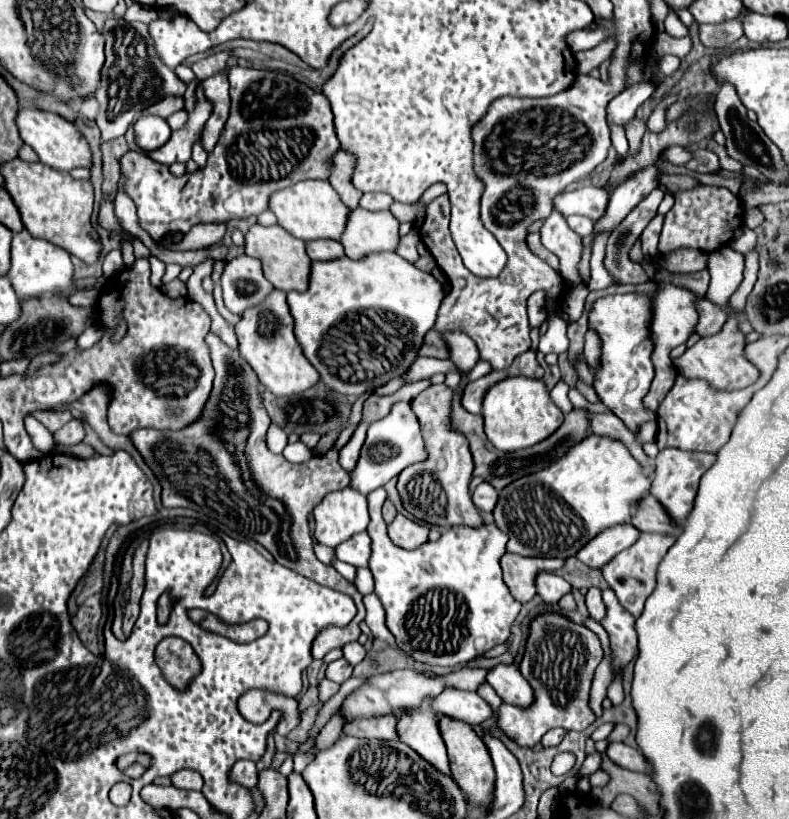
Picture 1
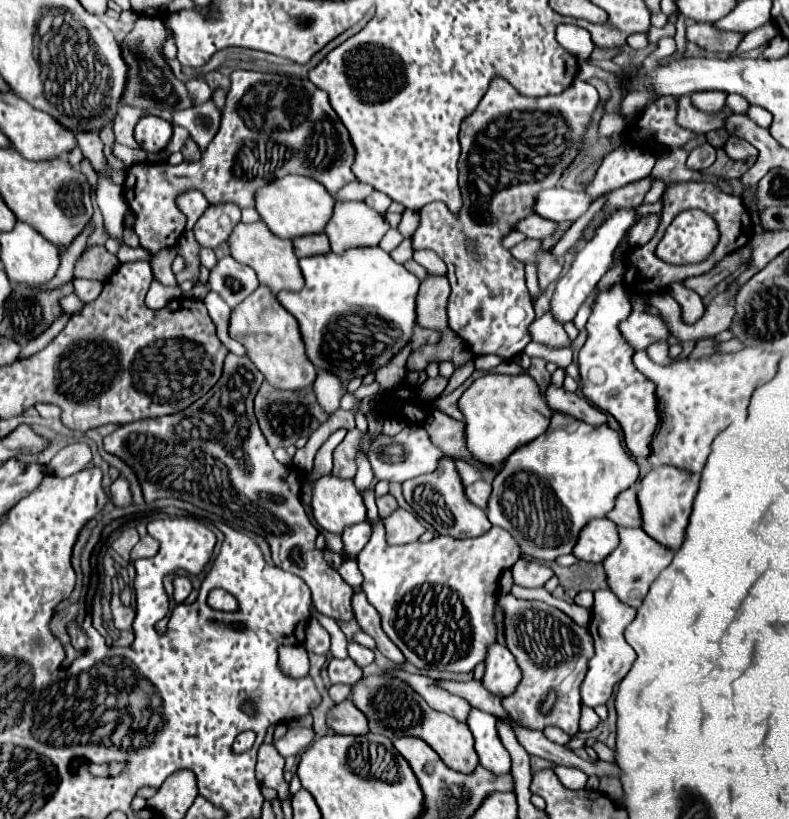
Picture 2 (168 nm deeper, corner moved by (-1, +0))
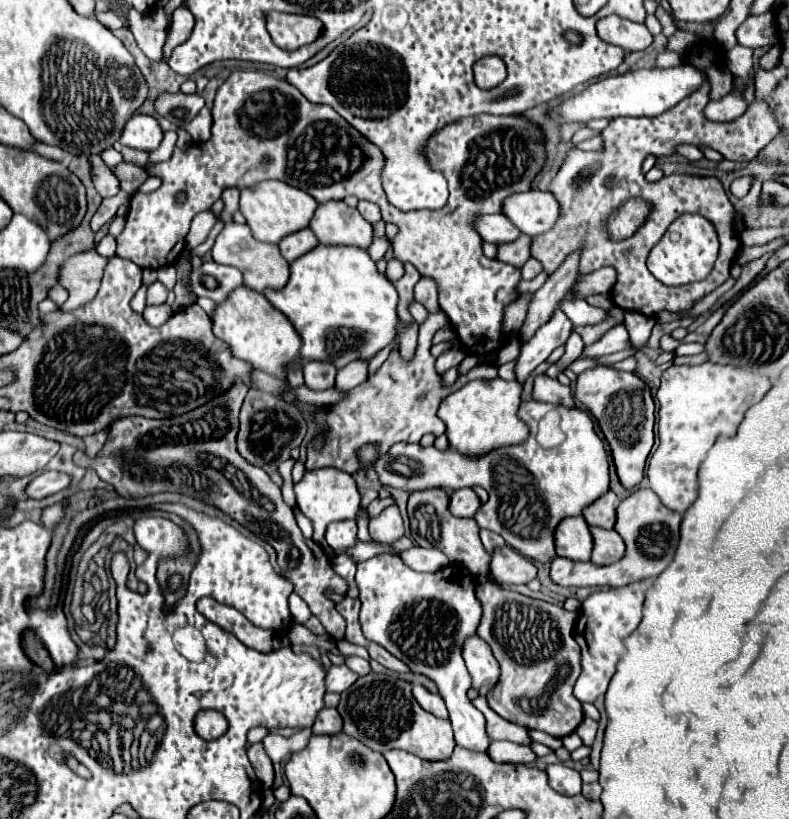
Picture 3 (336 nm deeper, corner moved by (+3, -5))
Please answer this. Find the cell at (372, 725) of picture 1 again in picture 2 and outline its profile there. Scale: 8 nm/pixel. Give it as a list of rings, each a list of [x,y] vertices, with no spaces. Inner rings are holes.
[[[350,699],[334,705],[326,715],[326,725],[334,729],[334,733],[342,735],[364,735],[368,733],[366,717],[354,707]]]

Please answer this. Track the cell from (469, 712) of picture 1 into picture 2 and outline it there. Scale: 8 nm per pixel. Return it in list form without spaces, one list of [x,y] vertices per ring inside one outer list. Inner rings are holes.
[[[398,673],[406,683],[410,683],[424,699],[426,703],[442,713],[452,715],[458,721],[466,721],[466,715],[470,711],[470,703],[464,701],[458,695],[452,695],[448,691],[444,691],[442,687],[438,687],[438,683],[434,683],[434,679],[430,677],[422,677],[422,675],[410,675],[410,673]]]

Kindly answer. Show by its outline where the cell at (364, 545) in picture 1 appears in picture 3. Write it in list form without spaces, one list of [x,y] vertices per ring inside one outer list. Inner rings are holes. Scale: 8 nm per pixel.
[[[356,520],[350,522],[332,522],[326,530],[326,542],[334,548],[334,550],[348,550],[352,546],[356,546],[358,542],[358,526]]]

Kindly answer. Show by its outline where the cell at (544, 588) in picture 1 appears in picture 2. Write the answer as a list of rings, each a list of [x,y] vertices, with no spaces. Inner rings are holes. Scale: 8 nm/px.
[[[522,555],[514,565],[512,565],[512,577],[516,585],[522,587],[542,587],[550,577],[552,577],[552,569],[548,565],[542,565],[536,559],[530,559],[526,555]]]

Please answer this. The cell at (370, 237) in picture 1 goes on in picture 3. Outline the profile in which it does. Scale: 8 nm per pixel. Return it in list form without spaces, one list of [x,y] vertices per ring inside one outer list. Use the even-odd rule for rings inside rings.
[[[344,202],[318,204],[310,230],[320,244],[328,246],[356,246],[366,250],[372,244],[372,224],[366,222],[356,208],[348,208]]]

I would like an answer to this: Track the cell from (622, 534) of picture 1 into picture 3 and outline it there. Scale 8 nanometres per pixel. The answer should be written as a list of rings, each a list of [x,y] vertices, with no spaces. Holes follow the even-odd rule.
[[[582,516],[564,518],[556,530],[556,554],[570,560],[588,562],[592,556],[594,538]]]

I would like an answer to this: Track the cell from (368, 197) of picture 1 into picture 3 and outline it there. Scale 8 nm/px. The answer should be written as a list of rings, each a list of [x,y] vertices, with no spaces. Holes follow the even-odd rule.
[[[358,202],[358,210],[372,224],[380,220],[380,208],[376,204],[372,204],[372,202]]]

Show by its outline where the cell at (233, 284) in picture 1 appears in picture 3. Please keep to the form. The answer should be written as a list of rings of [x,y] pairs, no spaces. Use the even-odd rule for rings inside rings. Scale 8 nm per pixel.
[[[204,262],[202,268],[192,270],[192,286],[194,292],[198,296],[206,296],[210,300],[214,300],[216,304],[222,304],[236,288],[244,286],[242,280],[242,272],[232,268],[232,266],[224,266],[224,264],[216,264],[216,262]],[[206,278],[216,280],[216,288],[206,286]]]

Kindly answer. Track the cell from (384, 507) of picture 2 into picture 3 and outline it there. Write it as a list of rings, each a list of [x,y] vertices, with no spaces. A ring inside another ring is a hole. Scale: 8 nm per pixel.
[[[390,496],[390,498],[376,498],[376,500],[372,500],[370,504],[368,504],[368,512],[370,512],[370,516],[374,518],[374,516],[378,516],[384,508],[388,508],[388,506],[392,506],[394,504],[394,498]]]

